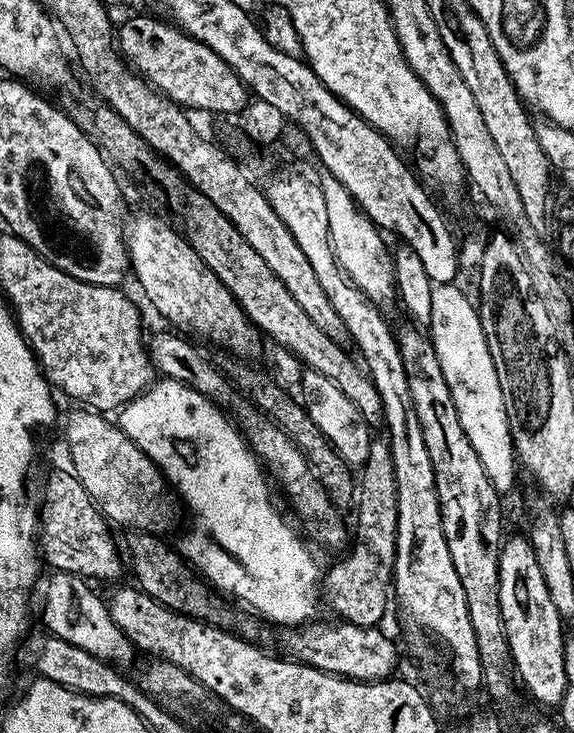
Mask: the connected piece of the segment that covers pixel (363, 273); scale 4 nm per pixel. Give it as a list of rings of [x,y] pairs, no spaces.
[[[317,169],[317,184],[325,199],[327,222],[330,225],[332,249],[339,266],[356,288],[362,290],[373,305],[383,312],[397,303],[393,253],[386,248],[381,229],[361,209],[352,195],[328,170]]]

